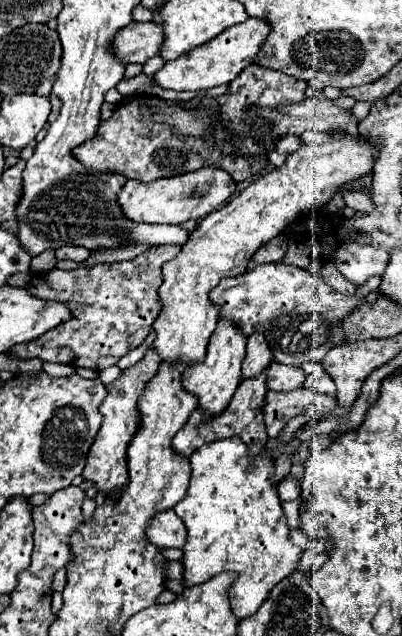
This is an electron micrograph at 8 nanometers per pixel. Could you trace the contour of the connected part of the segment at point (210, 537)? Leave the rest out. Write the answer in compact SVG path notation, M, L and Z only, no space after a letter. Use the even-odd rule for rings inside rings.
M227 438L215 440L211 444L203 444L191 454L191 484L187 496L175 506L177 516L187 526L187 544L183 546L183 564L187 586L195 586L207 582L209 578L217 576L219 572L233 570L239 574L235 584L231 586L231 608L235 608L235 616L251 616L255 608L267 598L267 592L283 580L289 572L293 572L303 556L303 548L289 540L289 526L281 506L281 498L277 492L277 484L273 482L275 476L275 458L269 456L269 450L263 448L255 458L249 458L247 444L241 438Z

